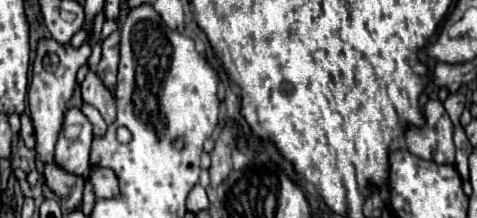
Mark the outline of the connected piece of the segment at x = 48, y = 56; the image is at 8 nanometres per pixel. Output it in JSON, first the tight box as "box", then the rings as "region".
{"box":[27,37,93,163],"region":[[[43,37],[37,43],[33,75],[31,75],[27,95],[29,95],[29,111],[31,111],[31,119],[33,119],[34,132],[37,135],[37,153],[45,163],[53,159],[57,135],[59,135],[61,123],[63,123],[63,113],[65,113],[67,101],[71,99],[73,89],[75,89],[75,75],[91,57],[91,41],[93,41],[93,37],[87,37],[79,49],[75,49],[71,43],[59,45],[53,37]]]}

